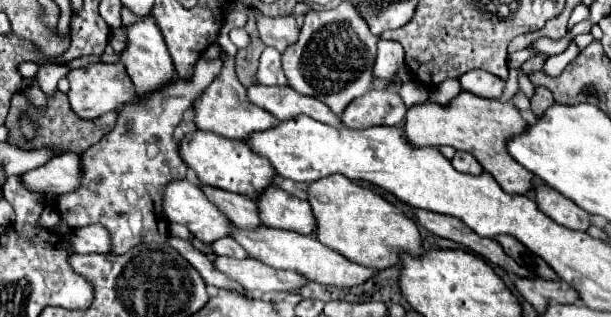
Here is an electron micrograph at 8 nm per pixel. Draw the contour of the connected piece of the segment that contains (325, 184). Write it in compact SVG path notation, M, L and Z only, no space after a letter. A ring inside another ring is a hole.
M329 176L317 180L309 186L309 204L317 218L317 240L345 258L369 266L369 268L391 268L399 266L399 256L407 252L409 256L421 256L421 234L415 224L405 212L389 204L383 196L373 192L371 188L359 186L345 176Z

